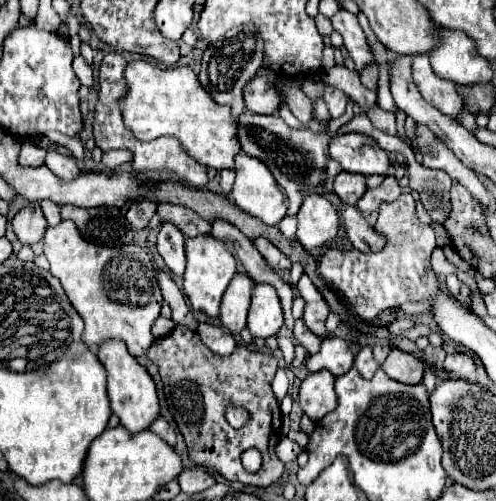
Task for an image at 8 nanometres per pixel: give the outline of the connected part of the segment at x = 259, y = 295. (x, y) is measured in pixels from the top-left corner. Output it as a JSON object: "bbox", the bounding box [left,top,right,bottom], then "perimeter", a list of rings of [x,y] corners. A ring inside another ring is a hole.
{"bbox":[247,284,283,338],"perimeter":[[[255,284],[247,316],[247,328],[255,338],[269,338],[283,326],[281,302],[275,288],[269,284]]]}

